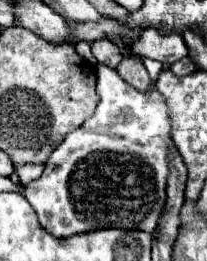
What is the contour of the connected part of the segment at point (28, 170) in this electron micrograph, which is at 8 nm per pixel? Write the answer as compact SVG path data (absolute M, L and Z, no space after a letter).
M24 164L24 166L18 166L16 168L16 174L20 176L22 182L32 182L36 178L40 178L44 166L42 164Z

